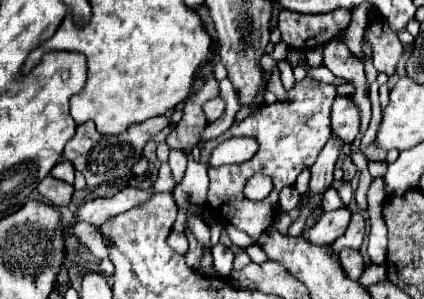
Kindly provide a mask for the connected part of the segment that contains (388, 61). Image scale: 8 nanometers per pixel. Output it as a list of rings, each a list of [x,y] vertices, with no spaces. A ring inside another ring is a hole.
[[[385,20],[383,24],[369,24],[367,26],[367,40],[373,48],[373,64],[379,72],[385,72],[387,76],[395,74],[397,62],[403,54],[403,44],[399,42],[397,34],[393,34]]]

